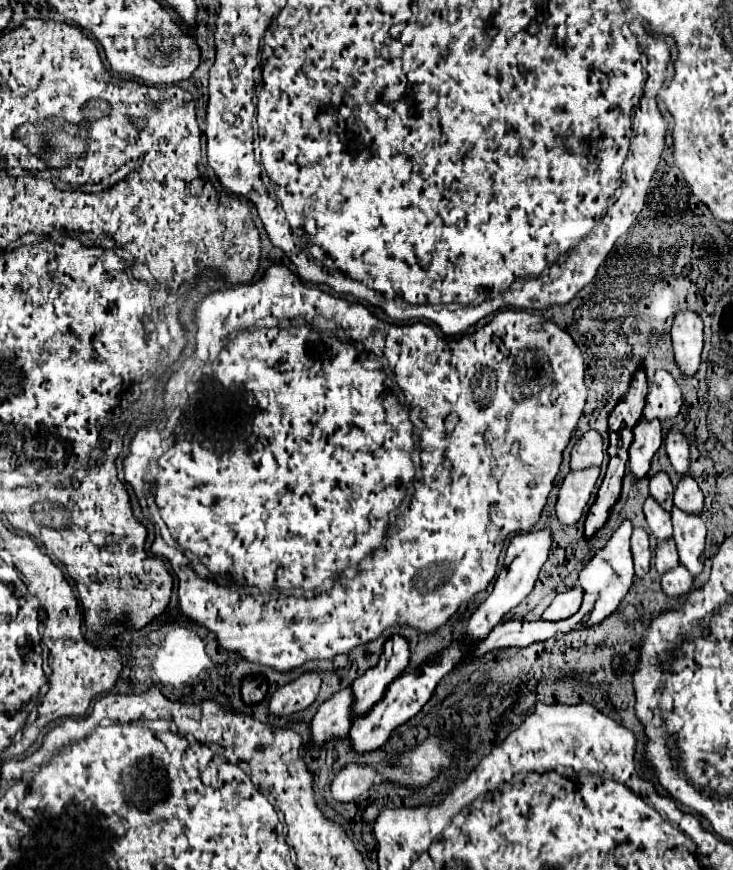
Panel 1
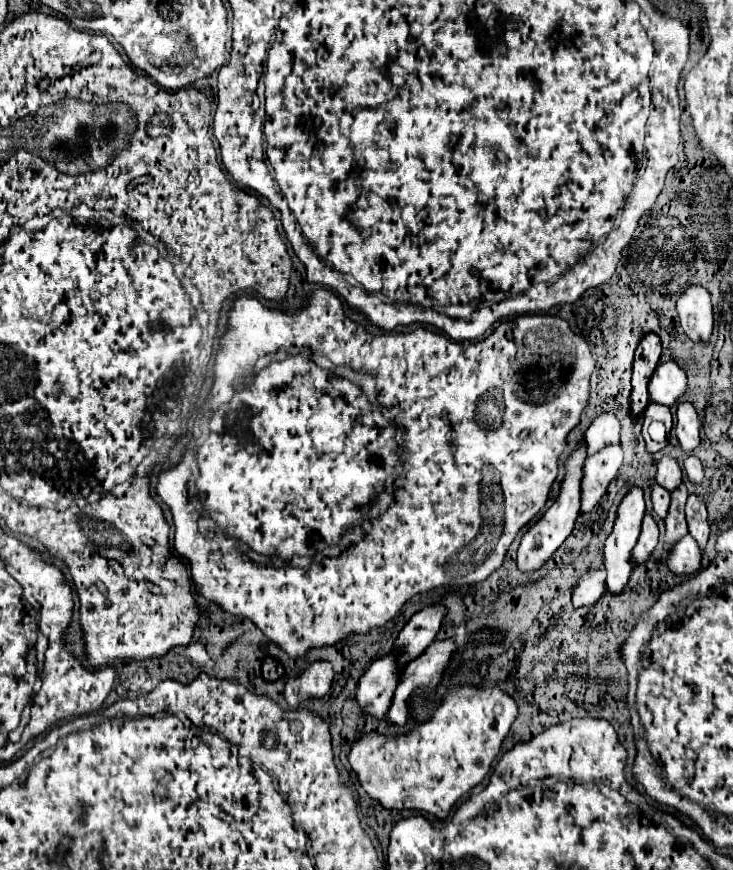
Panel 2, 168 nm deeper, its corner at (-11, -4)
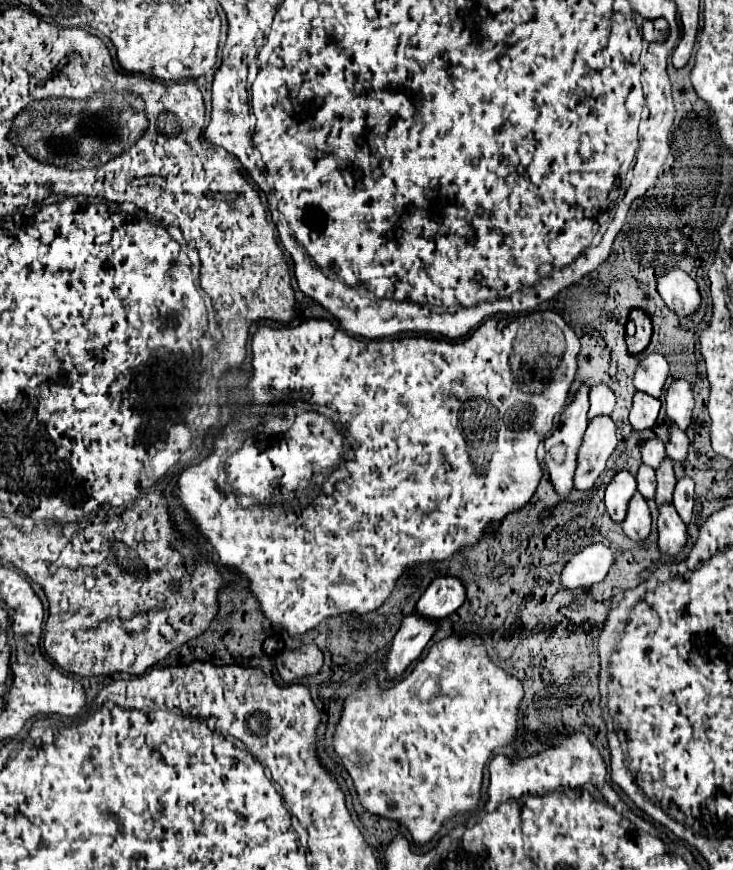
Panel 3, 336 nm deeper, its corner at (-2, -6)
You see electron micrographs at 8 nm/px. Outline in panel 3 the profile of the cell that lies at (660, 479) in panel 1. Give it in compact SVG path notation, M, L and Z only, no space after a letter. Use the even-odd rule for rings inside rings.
M649 438L647 442L641 444L641 454L643 454L643 462L655 468L665 458L665 442L659 438Z

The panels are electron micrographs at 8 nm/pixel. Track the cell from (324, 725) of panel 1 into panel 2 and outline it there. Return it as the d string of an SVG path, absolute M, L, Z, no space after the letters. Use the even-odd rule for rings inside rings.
M390 652L388 656L374 660L372 666L364 672L352 700L358 706L368 706L368 710L364 710L368 716L382 720L388 712L388 704L392 700L398 680L400 670L396 668L394 652Z

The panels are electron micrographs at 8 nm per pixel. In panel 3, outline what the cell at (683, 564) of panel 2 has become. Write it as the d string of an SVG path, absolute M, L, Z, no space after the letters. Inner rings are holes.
M663 504L657 510L659 510L659 518L657 518L659 548L661 548L663 554L677 556L681 552L681 548L685 546L687 526L679 518L679 514L677 514L673 504Z

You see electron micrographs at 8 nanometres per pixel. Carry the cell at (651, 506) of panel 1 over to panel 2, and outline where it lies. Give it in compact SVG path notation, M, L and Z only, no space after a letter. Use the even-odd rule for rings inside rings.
M654 484L652 488L652 506L654 506L654 512L660 520L666 520L668 516L668 506L670 506L670 492L660 488L658 484Z

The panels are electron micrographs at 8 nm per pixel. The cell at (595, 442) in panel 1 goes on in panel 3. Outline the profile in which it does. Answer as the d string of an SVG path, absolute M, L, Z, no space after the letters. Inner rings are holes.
M609 384L593 386L589 400L591 400L589 418L595 418L595 414L611 414L613 408L615 408L615 394L609 388Z

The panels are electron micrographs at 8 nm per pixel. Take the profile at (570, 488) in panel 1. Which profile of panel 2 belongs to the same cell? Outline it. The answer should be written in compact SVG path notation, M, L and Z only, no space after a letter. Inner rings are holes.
M608 446L600 454L586 458L584 476L582 476L582 496L580 496L580 512L590 512L600 498L604 496L608 484L616 478L622 466L622 448Z

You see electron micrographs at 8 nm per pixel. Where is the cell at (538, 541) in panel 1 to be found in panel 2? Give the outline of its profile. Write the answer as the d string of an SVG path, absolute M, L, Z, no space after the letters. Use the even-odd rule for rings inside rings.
M580 448L580 450L576 450L572 454L570 462L566 464L566 478L562 482L562 490L560 490L558 500L522 536L522 542L520 542L520 548L518 548L518 568L522 572L536 572L536 570L540 570L548 560L552 560L554 552L562 546L562 542L574 530L574 522L576 522L576 518L580 514L580 478L582 478L584 460L586 460L586 448Z

